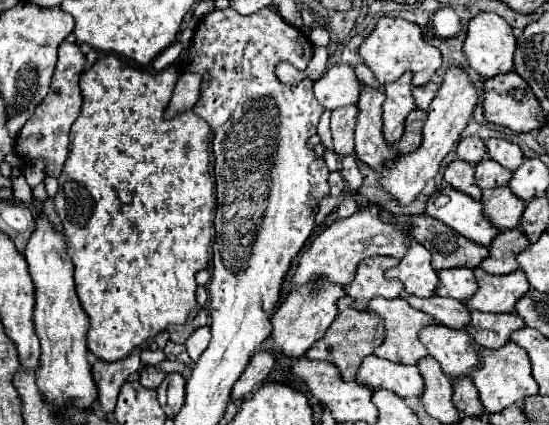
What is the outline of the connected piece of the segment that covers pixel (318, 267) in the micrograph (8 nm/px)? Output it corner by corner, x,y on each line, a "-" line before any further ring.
370,205
352,217
338,219
330,227
326,227
320,235
316,235
308,247
302,251
300,261
296,263
294,275
290,279
290,287
308,285
312,281
328,281
336,285
346,285
354,277
354,271
360,261
370,259
374,255
392,255
402,259
406,253
406,235
408,231
400,231
378,219
378,205

